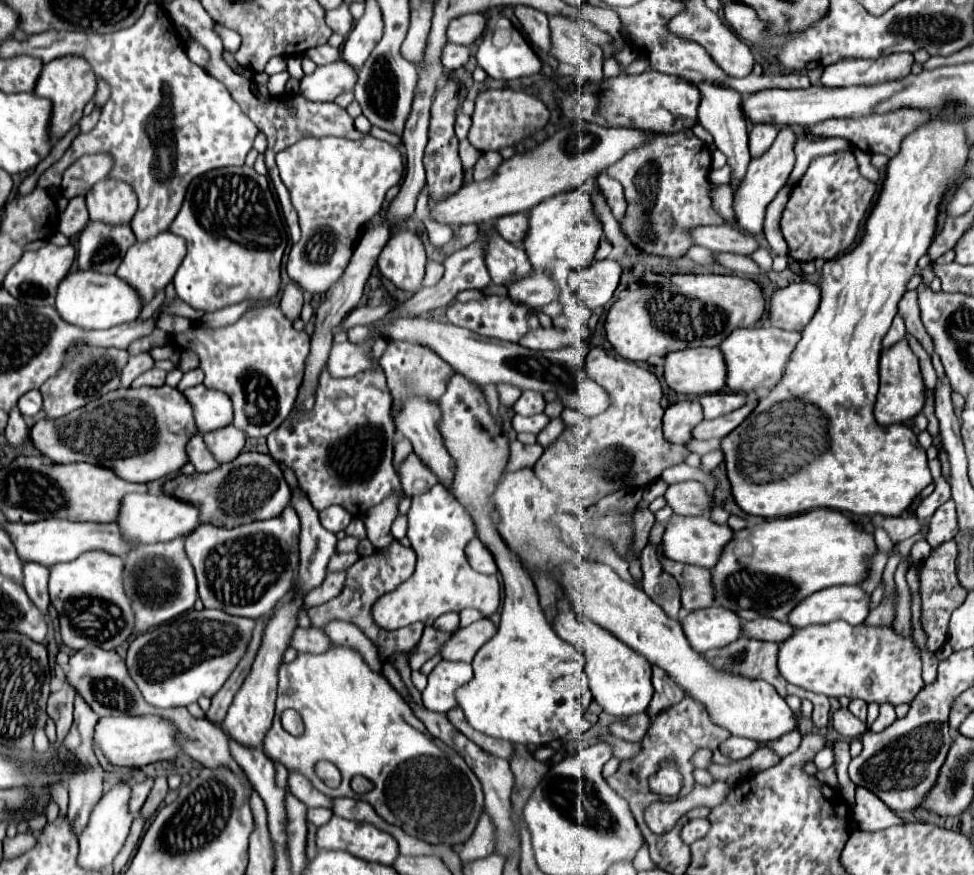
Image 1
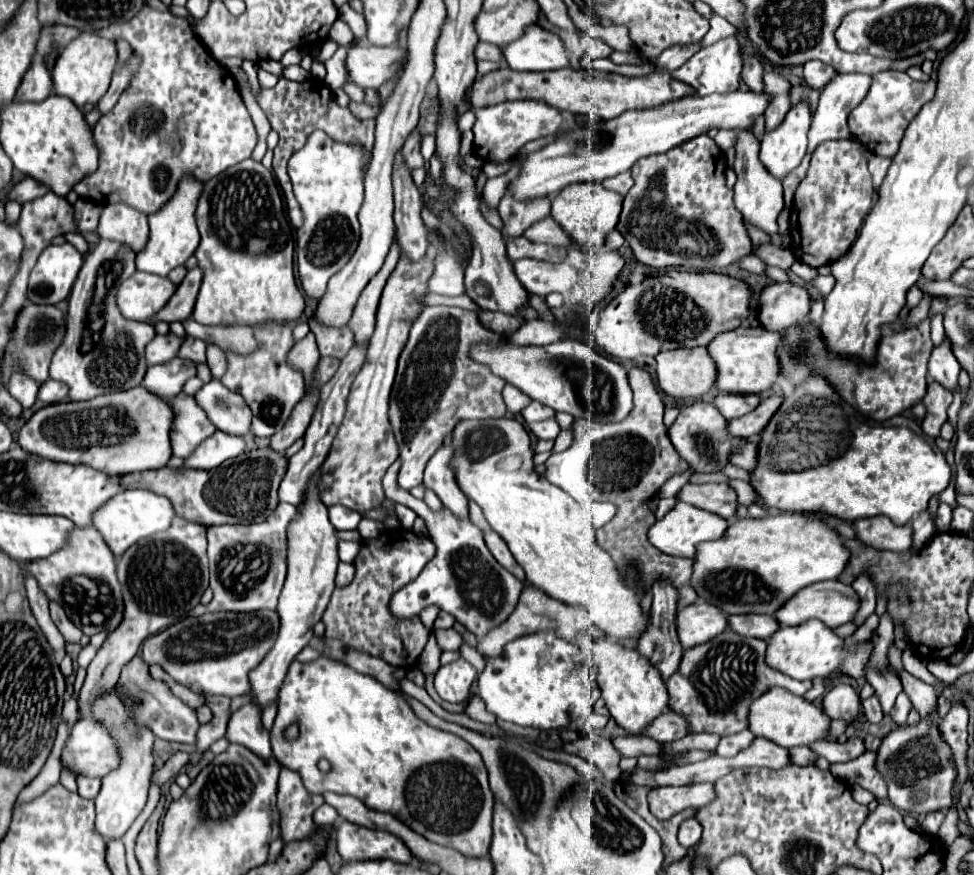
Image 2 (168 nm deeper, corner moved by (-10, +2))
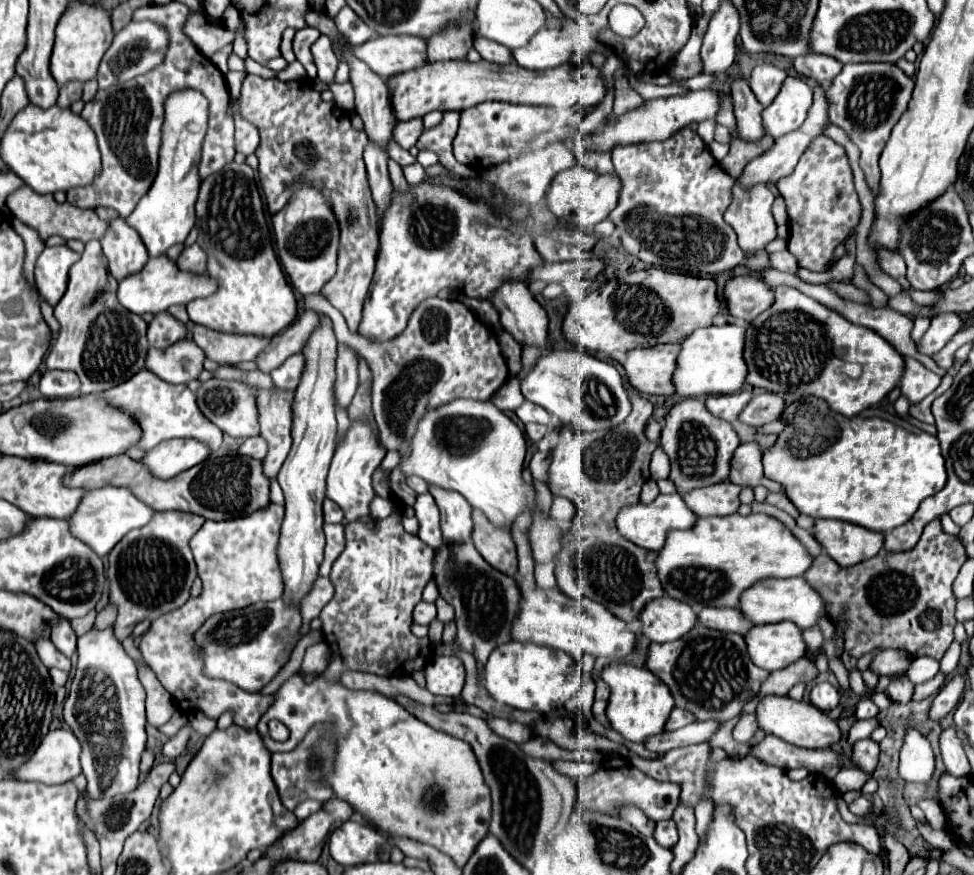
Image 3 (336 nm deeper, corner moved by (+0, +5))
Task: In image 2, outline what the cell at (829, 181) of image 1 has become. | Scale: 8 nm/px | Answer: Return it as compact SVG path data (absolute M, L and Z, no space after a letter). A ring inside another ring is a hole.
M856 140L820 144L812 154L808 176L800 182L794 196L790 214L790 248L794 256L812 268L842 258L858 238L858 230L872 208L872 196L872 174L862 146Z

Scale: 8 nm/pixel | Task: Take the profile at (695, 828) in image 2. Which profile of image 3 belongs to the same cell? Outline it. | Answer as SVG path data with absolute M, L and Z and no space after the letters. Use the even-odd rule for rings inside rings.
M668 819L668 821L660 821L660 823L656 823L654 839L656 839L656 843L662 845L662 847L674 847L676 841L678 841L678 831L676 831L674 821Z

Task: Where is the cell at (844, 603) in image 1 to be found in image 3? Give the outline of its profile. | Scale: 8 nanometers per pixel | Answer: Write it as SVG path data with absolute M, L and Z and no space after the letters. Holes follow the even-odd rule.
M768 577L768 581L756 581L752 589L744 591L744 597L740 599L738 609L754 625L794 621L796 625L800 625L800 629L808 629L816 625L818 617L826 613L826 605L822 603L822 597L802 577L790 577L790 579Z

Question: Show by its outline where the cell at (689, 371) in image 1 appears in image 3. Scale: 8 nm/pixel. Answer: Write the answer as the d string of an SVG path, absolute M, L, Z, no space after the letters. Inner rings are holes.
M680 345L636 347L626 353L622 367L630 385L646 395L674 395L672 373Z

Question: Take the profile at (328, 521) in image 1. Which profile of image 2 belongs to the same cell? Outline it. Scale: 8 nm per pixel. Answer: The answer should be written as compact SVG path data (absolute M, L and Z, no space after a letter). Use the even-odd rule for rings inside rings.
M330 506L328 508L330 514L330 522L336 530L356 530L358 522L362 520L362 516L346 506Z

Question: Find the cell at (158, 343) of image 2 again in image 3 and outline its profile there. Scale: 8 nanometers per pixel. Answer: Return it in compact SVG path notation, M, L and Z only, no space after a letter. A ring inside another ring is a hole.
M168 311L158 313L148 323L148 341L150 341L150 347L166 349L172 343L184 339L186 331L188 331L186 325L182 321L178 321L176 317L172 317Z

